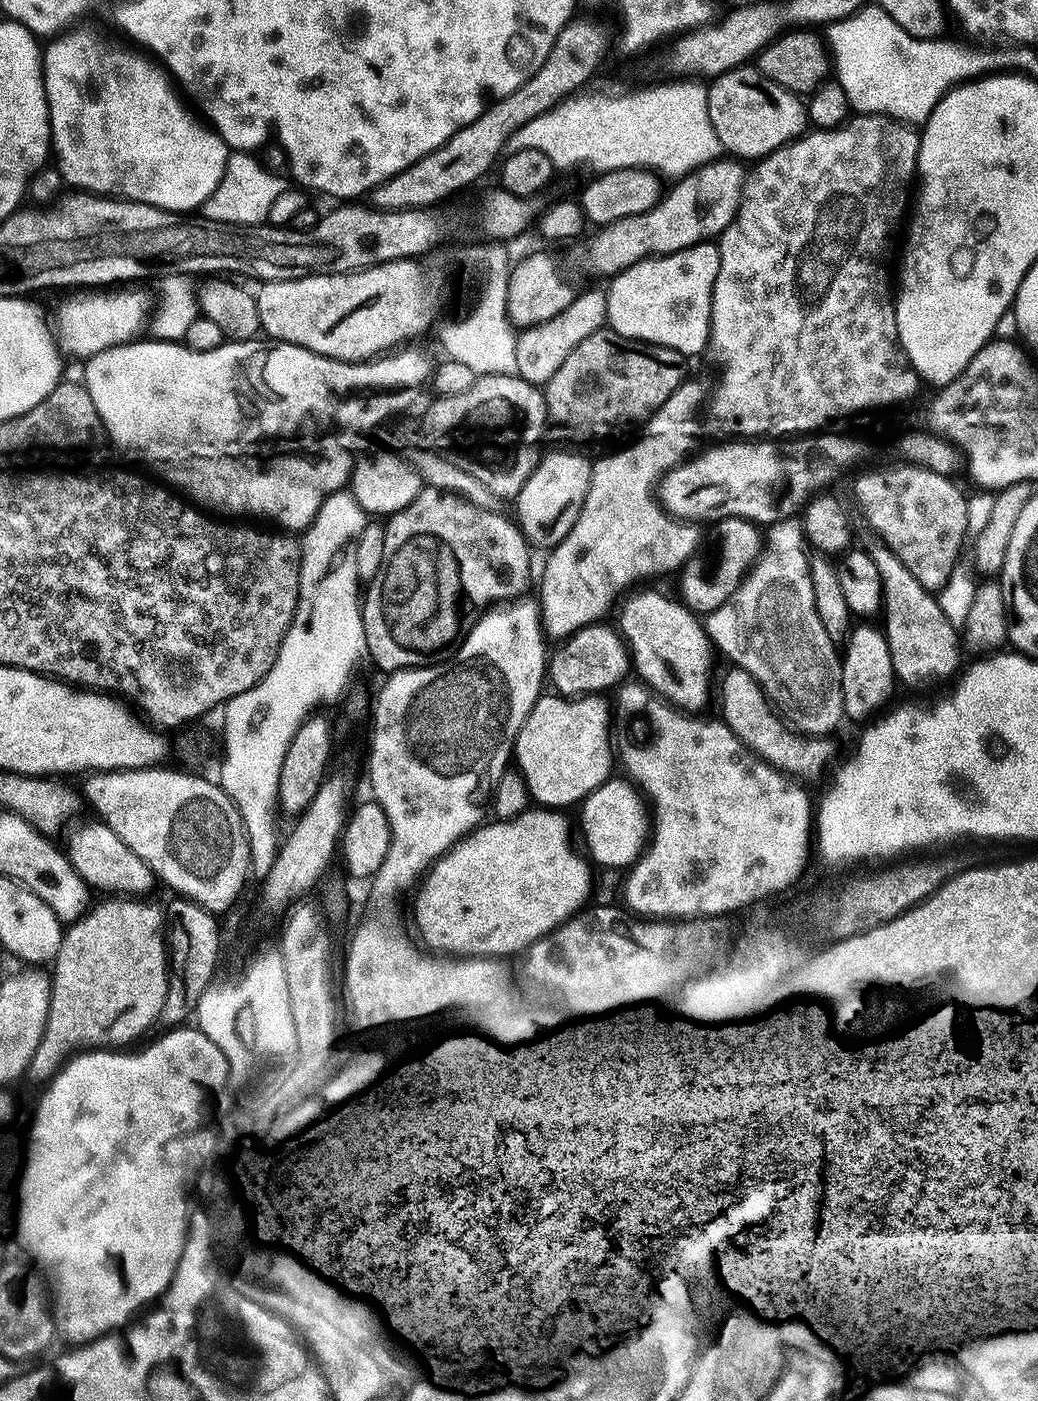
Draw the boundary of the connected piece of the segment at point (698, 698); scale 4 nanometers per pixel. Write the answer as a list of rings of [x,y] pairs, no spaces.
[[[639,592],[632,594],[637,594],[637,596],[629,595],[623,601],[624,609],[620,612],[620,626],[618,625],[618,632],[627,643],[638,676],[640,672],[639,679],[651,688],[661,700],[668,701],[672,707],[679,708],[681,712],[703,713],[702,710],[707,706],[708,699],[711,696],[713,699],[714,696],[714,676],[712,680],[714,649],[705,625],[701,621],[699,624],[696,621],[699,619],[690,609],[684,607],[679,599],[671,600],[670,597],[663,596],[660,592]]]

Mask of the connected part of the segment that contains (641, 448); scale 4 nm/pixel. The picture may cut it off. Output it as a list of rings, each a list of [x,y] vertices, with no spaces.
[[[691,382],[681,384],[670,402],[666,402],[666,406],[662,406],[659,412],[647,421],[648,436],[642,437],[637,444],[606,457],[605,460],[597,459],[593,463],[592,481],[582,514],[572,533],[556,548],[551,549],[549,556],[552,557],[544,568],[544,581],[540,584],[540,614],[544,631],[551,639],[553,636],[554,639],[560,640],[556,642],[564,642],[581,628],[590,628],[593,624],[601,623],[616,599],[619,601],[629,590],[640,586],[635,584],[652,580],[655,576],[666,576],[676,570],[678,572],[695,557],[692,555],[700,548],[701,529],[695,524],[685,524],[670,516],[665,505],[656,501],[656,487],[659,484],[661,487],[665,477],[693,455],[692,447],[695,446],[696,435],[700,432],[696,415],[703,404],[702,385]]]

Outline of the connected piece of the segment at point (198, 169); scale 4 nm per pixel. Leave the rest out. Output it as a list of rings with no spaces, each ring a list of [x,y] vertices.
[[[84,26],[49,44],[44,52],[44,85],[52,115],[54,160],[60,163],[63,183],[84,194],[117,196],[117,201],[143,204],[164,214],[199,213],[196,211],[213,199],[229,175],[230,149],[207,123],[199,124],[192,117],[191,110],[180,101],[181,93],[169,73],[155,59],[131,47],[123,48],[96,32],[87,32]]]

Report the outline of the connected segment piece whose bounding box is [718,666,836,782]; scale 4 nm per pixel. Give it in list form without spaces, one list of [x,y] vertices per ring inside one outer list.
[[[729,667],[729,672],[718,680],[718,700],[723,723],[728,725],[738,739],[755,756],[767,762],[789,778],[797,781],[816,780],[824,772],[824,767],[832,760],[836,748],[828,738],[809,738],[789,730],[785,721],[774,711],[768,695],[760,689],[760,684],[741,668]]]

